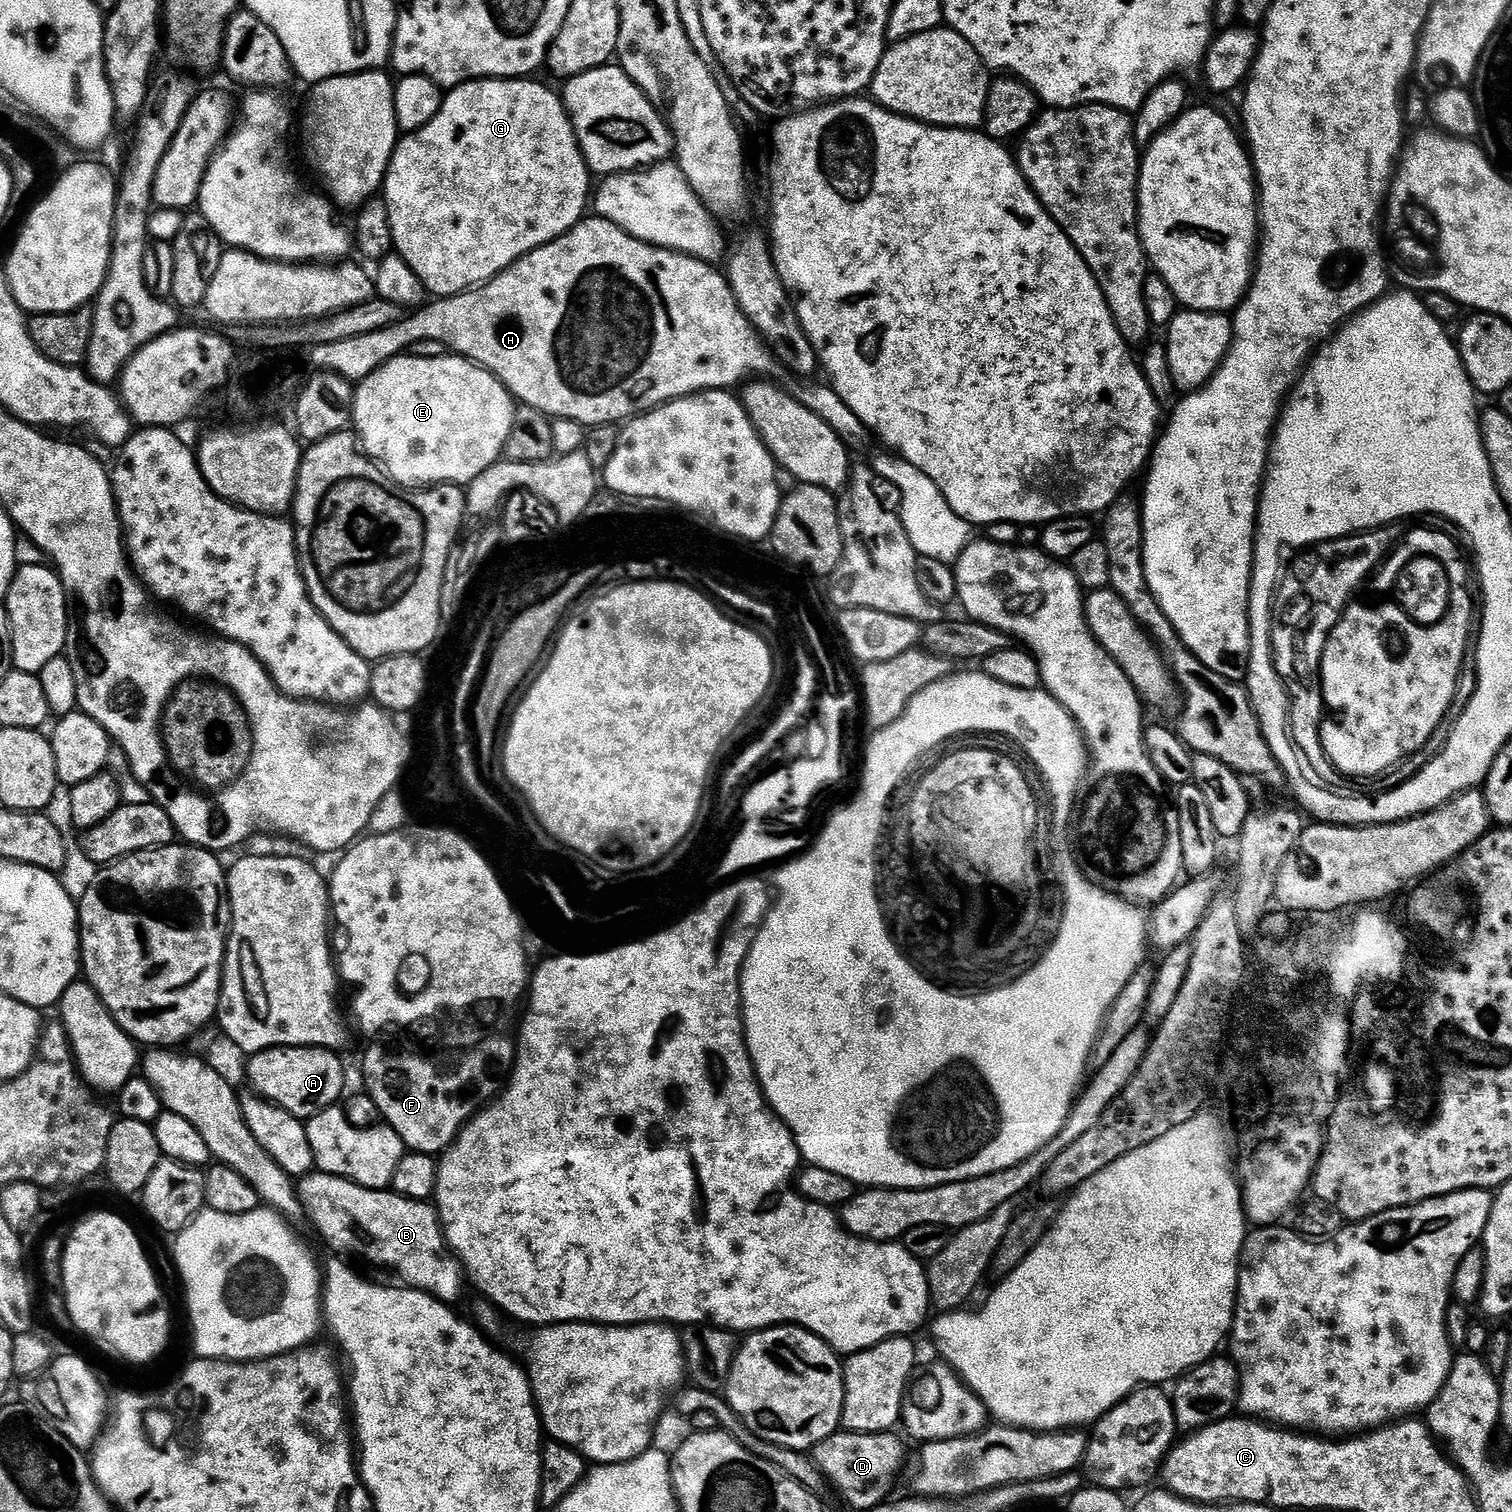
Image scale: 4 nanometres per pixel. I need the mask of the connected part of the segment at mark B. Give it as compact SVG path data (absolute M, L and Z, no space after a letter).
M317 1170L299 1177L298 1195L306 1220L330 1247L340 1252L360 1248L370 1263L397 1272L407 1287L428 1292L437 1300L453 1302L466 1289L462 1265L444 1241L440 1217L431 1203L411 1200L395 1190L364 1188L354 1180Z

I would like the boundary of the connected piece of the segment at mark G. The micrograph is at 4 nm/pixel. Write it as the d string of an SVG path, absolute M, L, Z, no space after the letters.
M532 78L467 80L445 95L438 114L426 128L407 133L396 145L392 161L388 163L388 173L385 175L382 189L382 199L390 210L392 242L395 251L409 264L411 270L414 270L414 274L421 279L433 297L458 296L461 292L487 284L528 252L557 240L559 236L565 236L575 224L585 219L587 212L584 211L587 208L589 210L590 197L594 192L593 173L580 153L580 146L576 142L572 123L568 120L568 112L564 109L561 93L551 92L546 85L535 84L534 81Z

